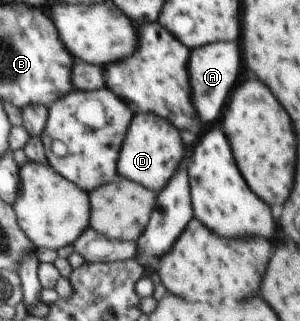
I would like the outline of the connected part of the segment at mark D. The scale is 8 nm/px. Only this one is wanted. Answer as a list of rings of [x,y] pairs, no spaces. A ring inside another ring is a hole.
[[[136,113],[119,152],[117,173],[121,178],[137,182],[153,193],[159,193],[183,162],[186,143],[188,141],[185,134],[172,126],[171,122],[152,113]]]

